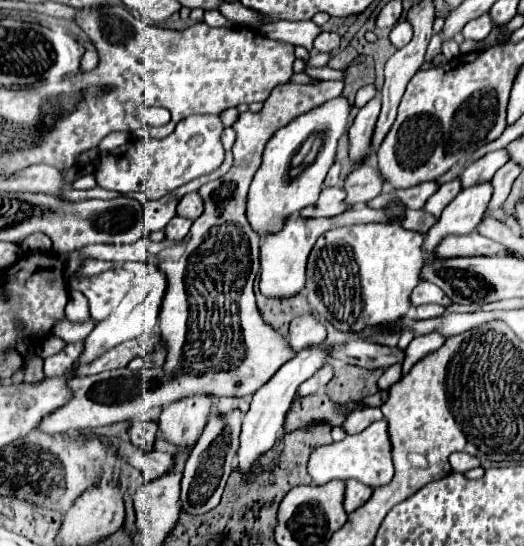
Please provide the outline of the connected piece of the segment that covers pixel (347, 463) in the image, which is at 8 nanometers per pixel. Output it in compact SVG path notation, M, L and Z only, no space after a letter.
M375 421L357 435L349 435L339 443L315 449L309 459L309 475L313 477L315 485L323 485L333 479L341 481L357 479L373 489L387 485L393 479L393 459L391 459L391 441L387 435L387 423Z

